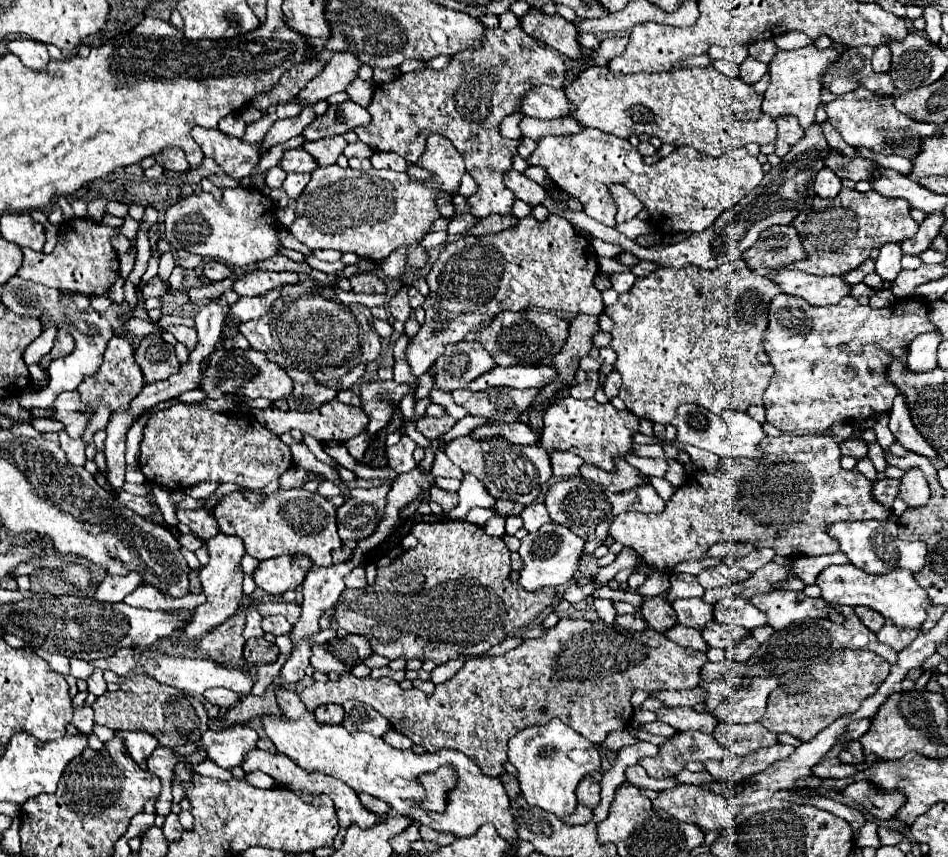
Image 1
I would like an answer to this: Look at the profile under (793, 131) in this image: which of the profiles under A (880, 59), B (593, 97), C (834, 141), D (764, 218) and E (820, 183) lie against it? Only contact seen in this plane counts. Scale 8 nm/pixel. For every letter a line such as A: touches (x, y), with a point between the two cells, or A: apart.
A: apart
B: touches (776, 131)
C: apart
D: touches (794, 144)
E: apart

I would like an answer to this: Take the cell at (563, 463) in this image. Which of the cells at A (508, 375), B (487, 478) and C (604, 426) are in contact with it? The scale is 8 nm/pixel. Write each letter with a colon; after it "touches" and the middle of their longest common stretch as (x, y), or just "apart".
A: apart
B: touches (550, 464)
C: touches (569, 452)

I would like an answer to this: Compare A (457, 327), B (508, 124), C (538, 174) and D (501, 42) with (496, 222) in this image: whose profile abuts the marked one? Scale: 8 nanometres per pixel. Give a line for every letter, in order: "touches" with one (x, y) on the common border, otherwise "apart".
A: touches (494, 232)
B: apart
C: apart
D: touches (493, 213)

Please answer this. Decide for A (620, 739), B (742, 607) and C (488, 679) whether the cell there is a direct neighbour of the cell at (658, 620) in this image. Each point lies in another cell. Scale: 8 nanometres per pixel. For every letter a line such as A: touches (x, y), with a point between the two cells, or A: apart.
A: apart
B: apart
C: touches (654, 629)

